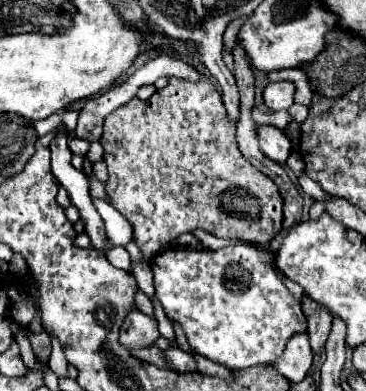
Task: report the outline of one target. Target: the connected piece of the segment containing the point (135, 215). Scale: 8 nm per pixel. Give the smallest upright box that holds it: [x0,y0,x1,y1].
[99,77,283,251]

